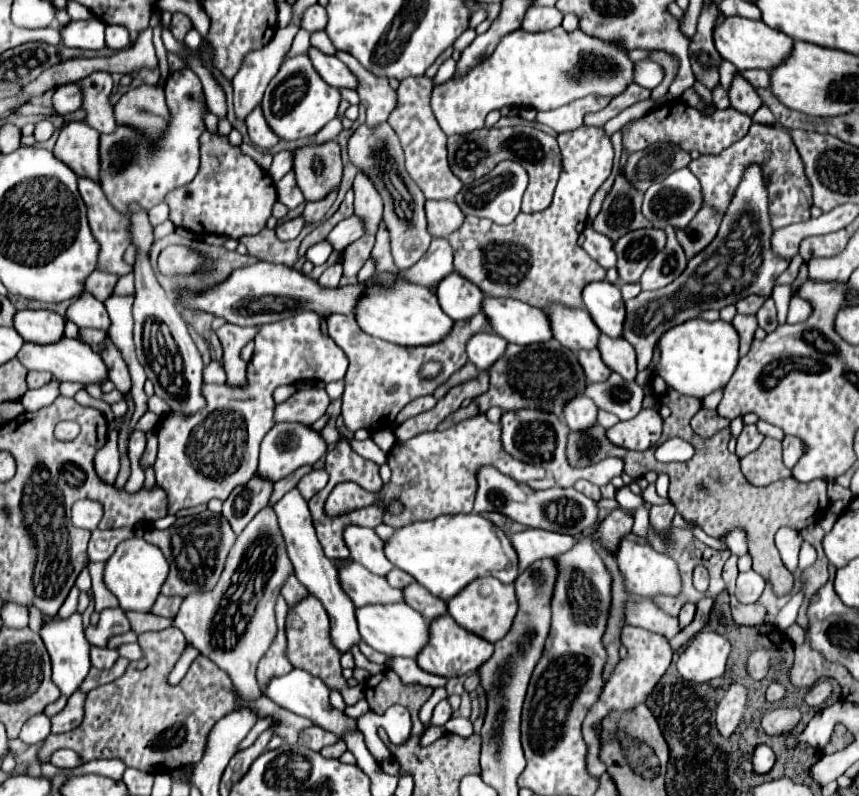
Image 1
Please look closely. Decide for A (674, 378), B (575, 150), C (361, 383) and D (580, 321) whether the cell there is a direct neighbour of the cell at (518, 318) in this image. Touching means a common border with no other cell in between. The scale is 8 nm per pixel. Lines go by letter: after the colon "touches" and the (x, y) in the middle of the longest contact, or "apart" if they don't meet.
A: apart
B: touches (518, 299)
C: touches (489, 321)
D: touches (549, 323)

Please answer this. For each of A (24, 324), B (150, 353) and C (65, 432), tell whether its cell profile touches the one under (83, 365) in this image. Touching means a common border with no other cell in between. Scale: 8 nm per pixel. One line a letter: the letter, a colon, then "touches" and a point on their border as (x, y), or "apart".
A: touches (44, 344)
B: apart
C: apart

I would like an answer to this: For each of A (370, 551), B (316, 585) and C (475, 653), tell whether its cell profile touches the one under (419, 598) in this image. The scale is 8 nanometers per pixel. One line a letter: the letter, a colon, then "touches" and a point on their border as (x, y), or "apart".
A: apart
B: apart
C: touches (438, 616)

